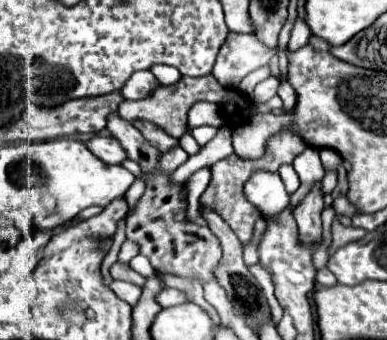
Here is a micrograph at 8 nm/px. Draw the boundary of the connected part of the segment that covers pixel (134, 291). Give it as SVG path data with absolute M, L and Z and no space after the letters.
M113 282L111 290L125 302L137 302L141 296L141 286L135 286L129 282Z

